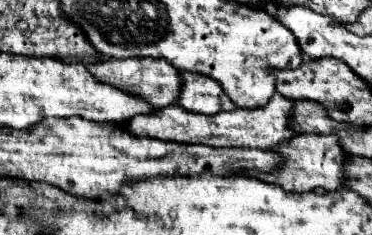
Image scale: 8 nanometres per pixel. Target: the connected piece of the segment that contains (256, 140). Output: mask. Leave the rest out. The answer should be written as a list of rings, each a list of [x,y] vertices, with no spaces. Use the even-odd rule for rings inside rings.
[[[274,93],[274,97],[258,109],[232,109],[222,111],[216,115],[200,115],[190,113],[182,109],[178,103],[172,103],[168,107],[162,107],[154,113],[144,113],[128,119],[122,123],[128,133],[134,133],[134,137],[150,137],[160,141],[174,141],[174,143],[200,143],[210,147],[250,147],[250,149],[274,149],[284,139],[296,135],[290,127],[290,111],[292,101],[282,97],[280,93]]]

